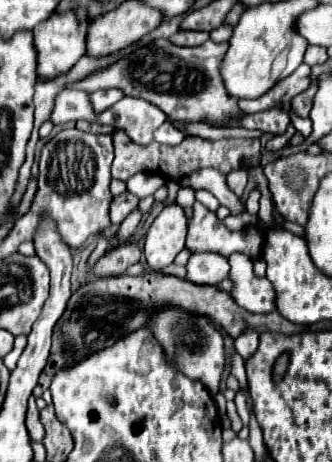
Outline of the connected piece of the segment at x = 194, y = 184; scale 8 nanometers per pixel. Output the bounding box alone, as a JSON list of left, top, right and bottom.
[178,168,244,216]

